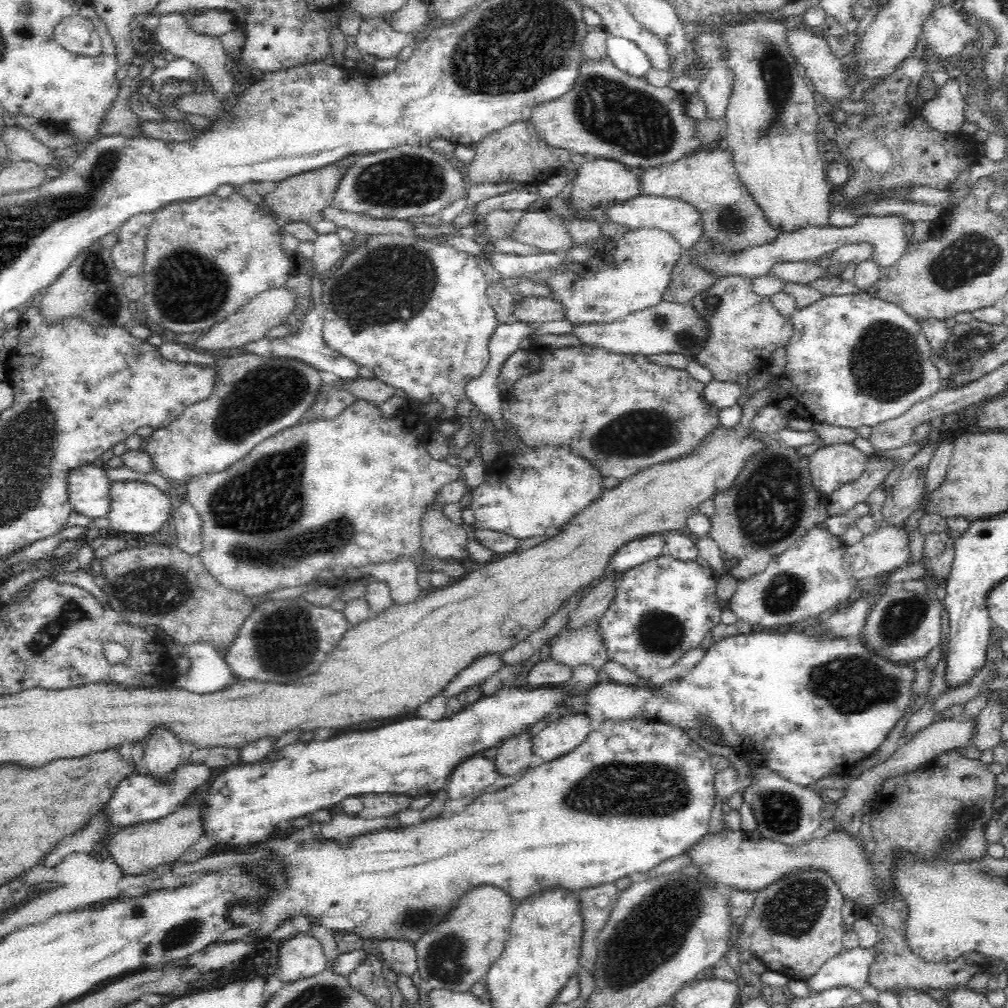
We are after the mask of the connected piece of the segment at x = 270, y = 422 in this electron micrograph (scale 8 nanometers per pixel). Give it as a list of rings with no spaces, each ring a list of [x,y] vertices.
[[[258,352],[236,353],[233,356],[220,353],[209,366],[213,372],[212,392],[209,392],[209,396],[186,407],[166,428],[159,428],[145,438],[145,451],[151,456],[155,468],[180,487],[192,476],[202,472],[222,472],[244,454],[248,454],[264,438],[298,423],[300,417],[311,410],[320,394],[322,380],[319,369],[299,358],[272,354],[262,356]]]

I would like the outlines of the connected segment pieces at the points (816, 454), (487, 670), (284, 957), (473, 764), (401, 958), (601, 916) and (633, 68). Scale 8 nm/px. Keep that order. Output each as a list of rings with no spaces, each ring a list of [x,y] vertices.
[[[836,443],[820,447],[809,456],[815,487],[821,491],[822,496],[825,496],[830,494],[834,488],[840,488],[842,484],[852,482],[866,468],[867,457],[851,443]]]
[[[504,651],[490,652],[478,656],[467,668],[457,673],[456,678],[443,690],[442,694],[449,699],[460,694],[464,689],[480,684],[488,676],[504,667]]]
[[[306,930],[284,942],[279,954],[279,975],[284,983],[312,976],[328,968],[321,942]]]
[[[476,752],[450,770],[444,790],[448,799],[457,800],[462,796],[480,796],[487,788],[494,786],[500,773],[495,761],[482,756],[482,752]]]
[[[376,938],[378,952],[385,964],[397,974],[414,974],[418,968],[414,942],[407,938]]]
[[[604,882],[592,888],[581,889],[579,899],[583,905],[584,936],[581,944],[581,967],[592,969],[596,960],[596,937],[606,924],[619,894],[614,882]]]
[[[609,34],[607,47],[613,63],[630,76],[645,76],[652,68],[650,56],[634,40]]]

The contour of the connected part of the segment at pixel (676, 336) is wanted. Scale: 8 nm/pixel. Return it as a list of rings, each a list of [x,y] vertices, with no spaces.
[[[662,299],[656,306],[639,310],[631,315],[625,316],[622,319],[610,324],[589,324],[574,326],[574,334],[578,338],[583,338],[586,345],[598,346],[606,348],[610,352],[620,352],[624,354],[643,354],[644,357],[648,354],[668,354],[678,353],[685,354],[687,357],[696,357],[697,354],[705,347],[711,335],[711,328],[708,320],[703,317],[701,312],[698,312],[694,305],[690,302],[668,301]]]

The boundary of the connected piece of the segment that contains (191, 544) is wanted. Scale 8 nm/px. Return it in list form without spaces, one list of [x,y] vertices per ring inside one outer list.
[[[188,502],[182,503],[173,512],[176,525],[177,546],[189,555],[198,555],[203,547],[202,519]]]

